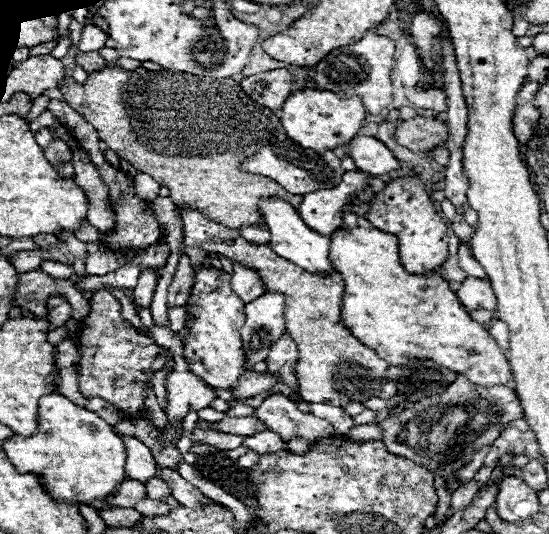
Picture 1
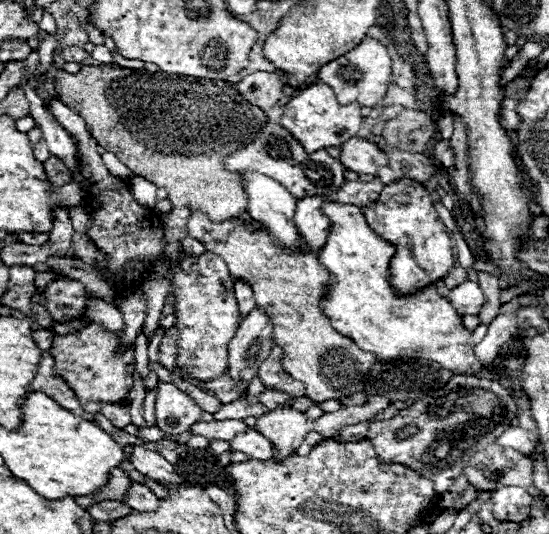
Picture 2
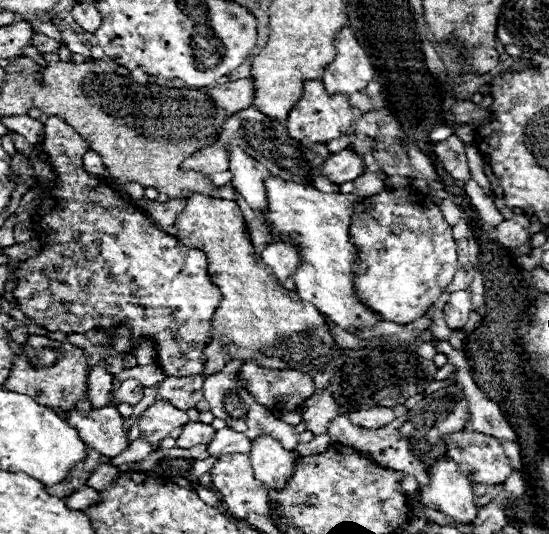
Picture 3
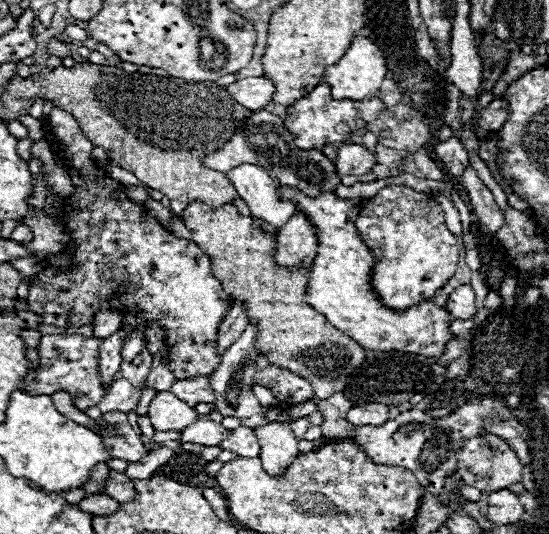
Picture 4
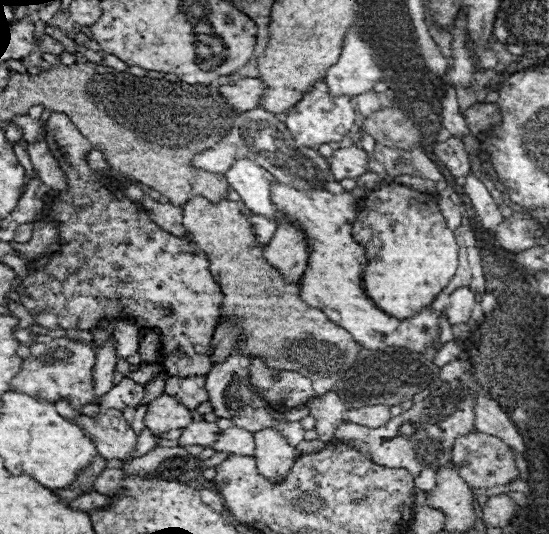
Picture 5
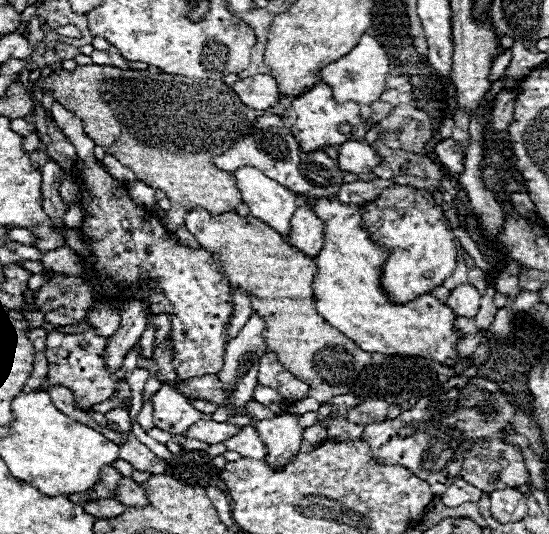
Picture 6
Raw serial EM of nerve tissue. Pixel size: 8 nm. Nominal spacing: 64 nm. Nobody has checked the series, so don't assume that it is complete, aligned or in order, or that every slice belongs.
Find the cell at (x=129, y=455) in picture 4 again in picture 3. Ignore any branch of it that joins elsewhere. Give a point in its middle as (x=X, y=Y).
(x=104, y=430)

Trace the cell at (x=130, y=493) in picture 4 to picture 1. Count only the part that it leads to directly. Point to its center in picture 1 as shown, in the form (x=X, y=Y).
(x=149, y=507)

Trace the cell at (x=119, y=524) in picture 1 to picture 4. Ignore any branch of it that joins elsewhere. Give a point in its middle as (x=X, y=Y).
(x=100, y=506)

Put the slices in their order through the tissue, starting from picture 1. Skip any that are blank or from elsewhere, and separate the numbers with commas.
1, 2, 6, 4, 5, 3

